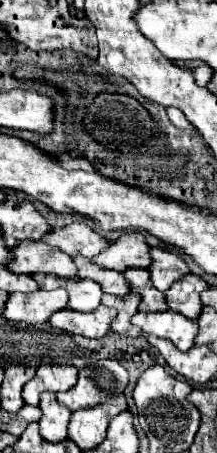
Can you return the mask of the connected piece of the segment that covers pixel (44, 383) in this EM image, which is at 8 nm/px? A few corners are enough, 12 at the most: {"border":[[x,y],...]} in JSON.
{"border":[[41,365],[23,387],[23,401],[39,405],[43,391],[69,391],[71,365]]}

